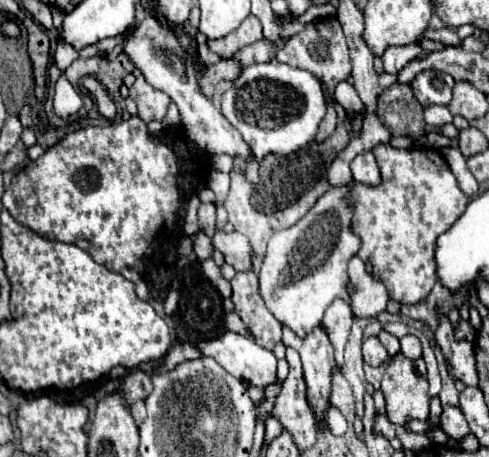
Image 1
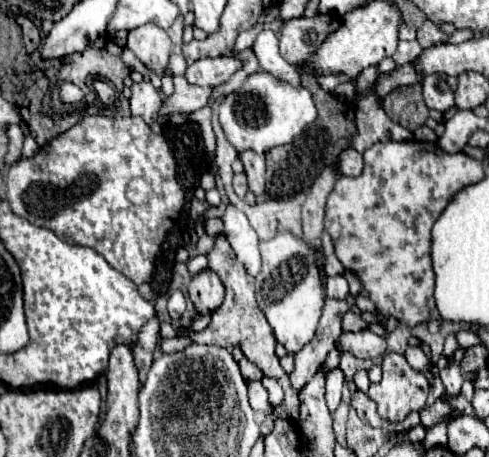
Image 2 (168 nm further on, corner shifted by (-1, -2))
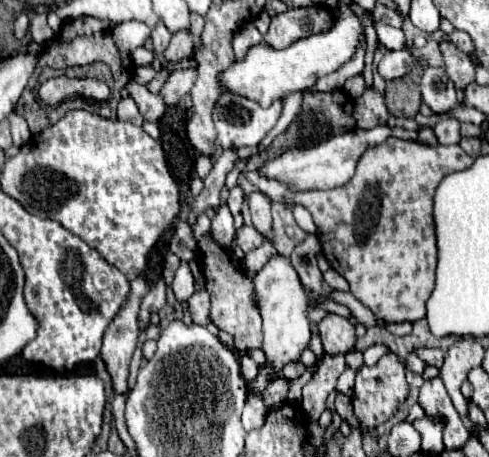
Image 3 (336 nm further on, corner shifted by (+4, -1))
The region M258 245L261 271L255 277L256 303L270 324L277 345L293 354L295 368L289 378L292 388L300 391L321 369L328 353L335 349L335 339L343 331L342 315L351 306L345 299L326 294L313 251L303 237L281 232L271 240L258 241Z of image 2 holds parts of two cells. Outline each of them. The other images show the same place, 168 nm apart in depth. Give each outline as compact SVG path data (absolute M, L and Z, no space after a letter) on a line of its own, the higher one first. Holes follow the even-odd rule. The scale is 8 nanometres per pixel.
M281 232L271 240L258 241L258 245L261 271L255 277L256 303L270 324L277 345L294 355L314 338L324 306L326 291L320 269L303 237Z
M325 295L324 306L321 310L320 319L314 338L294 354L295 368L289 374L292 388L302 390L326 359L328 353L335 349L335 339L343 331L342 315L350 310L350 305L345 299L337 299Z

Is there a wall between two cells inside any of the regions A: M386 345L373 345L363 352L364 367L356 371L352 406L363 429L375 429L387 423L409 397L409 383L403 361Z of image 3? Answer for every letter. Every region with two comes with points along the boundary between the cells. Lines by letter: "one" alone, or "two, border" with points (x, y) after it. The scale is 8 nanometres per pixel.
A: two, border (390, 350), (374, 365), (364, 366)

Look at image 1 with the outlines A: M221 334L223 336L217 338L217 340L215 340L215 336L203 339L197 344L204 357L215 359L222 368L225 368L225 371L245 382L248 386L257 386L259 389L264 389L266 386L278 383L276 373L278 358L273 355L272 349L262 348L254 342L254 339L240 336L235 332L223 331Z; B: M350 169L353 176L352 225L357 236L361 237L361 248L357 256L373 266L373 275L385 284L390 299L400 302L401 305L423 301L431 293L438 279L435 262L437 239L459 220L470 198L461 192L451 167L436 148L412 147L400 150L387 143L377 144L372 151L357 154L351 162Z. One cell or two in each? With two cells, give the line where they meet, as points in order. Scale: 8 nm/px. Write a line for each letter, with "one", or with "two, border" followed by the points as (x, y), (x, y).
A: one
B: two, border (372, 150), (372, 154), (380, 169), (381, 181), (376, 186), (353, 181)

